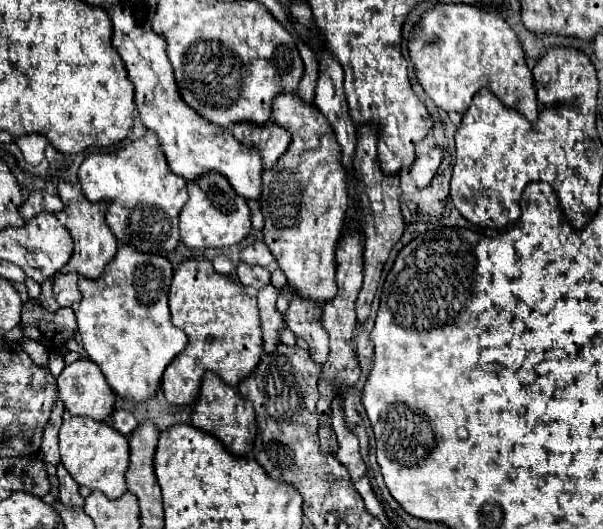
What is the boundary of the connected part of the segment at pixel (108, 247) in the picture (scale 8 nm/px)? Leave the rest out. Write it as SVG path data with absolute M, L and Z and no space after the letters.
M59 180L57 182L57 192L61 202L65 204L65 208L61 212L57 212L57 220L71 232L73 242L75 242L75 250L71 260L67 262L67 266L63 266L61 272L77 272L83 274L87 278L99 278L105 270L105 264L115 256L117 252L117 240L115 236L111 236L111 230L107 228L105 222L105 210L107 210L107 202L89 202L81 188L71 186L67 180Z

